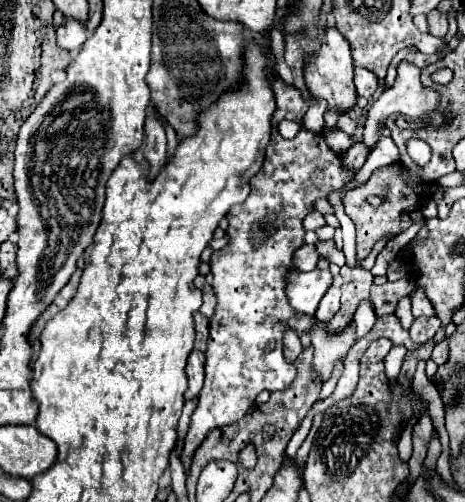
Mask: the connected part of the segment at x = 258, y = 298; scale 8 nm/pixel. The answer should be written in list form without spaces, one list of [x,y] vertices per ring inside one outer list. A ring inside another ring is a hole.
[[[266,72],[266,76],[270,80],[270,88],[272,88],[274,100],[276,100],[276,112],[272,116],[272,138],[270,138],[270,144],[266,146],[266,156],[264,156],[264,164],[262,164],[260,172],[248,180],[250,182],[248,200],[240,206],[232,206],[232,210],[228,210],[228,214],[226,214],[230,228],[236,232],[226,232],[230,242],[222,250],[212,252],[212,260],[210,260],[210,268],[212,268],[212,276],[214,276],[212,288],[214,288],[214,294],[218,298],[218,304],[216,304],[214,316],[210,318],[210,338],[208,338],[208,348],[206,348],[206,380],[204,380],[204,386],[198,394],[198,406],[190,418],[190,428],[188,428],[188,434],[184,438],[182,464],[184,464],[186,474],[192,466],[192,458],[196,454],[196,450],[202,446],[202,442],[210,430],[238,422],[240,418],[244,418],[244,414],[250,410],[250,406],[254,406],[254,398],[262,390],[268,390],[268,392],[284,390],[296,378],[294,364],[286,362],[282,356],[282,338],[284,338],[284,332],[288,328],[294,330],[298,336],[302,332],[310,332],[316,318],[300,314],[300,312],[292,310],[292,306],[288,306],[288,298],[284,294],[284,286],[288,284],[288,280],[284,278],[284,274],[288,274],[288,270],[296,270],[296,266],[292,262],[294,252],[304,244],[304,234],[306,234],[306,230],[302,228],[302,220],[306,214],[314,212],[314,202],[320,198],[328,200],[328,196],[332,192],[344,190],[346,184],[356,174],[356,170],[344,170],[344,166],[340,162],[342,156],[332,152],[326,146],[324,134],[316,134],[312,130],[304,128],[302,120],[304,120],[304,114],[306,114],[310,102],[304,102],[302,92],[296,90],[294,84],[292,86],[286,84],[282,78],[274,76],[272,72]],[[284,118],[294,120],[302,126],[294,140],[284,140],[278,134],[278,124]],[[270,340],[276,342],[276,348],[272,352],[266,352],[266,344]]]

